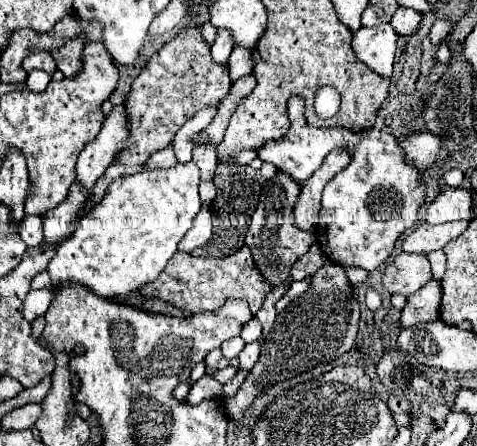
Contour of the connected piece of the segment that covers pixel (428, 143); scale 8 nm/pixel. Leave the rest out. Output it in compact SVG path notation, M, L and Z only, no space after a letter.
M430 131L414 133L410 137L402 137L402 139L398 139L398 143L404 147L408 163L416 165L422 171L434 163L438 151L444 145L440 135L432 135Z

